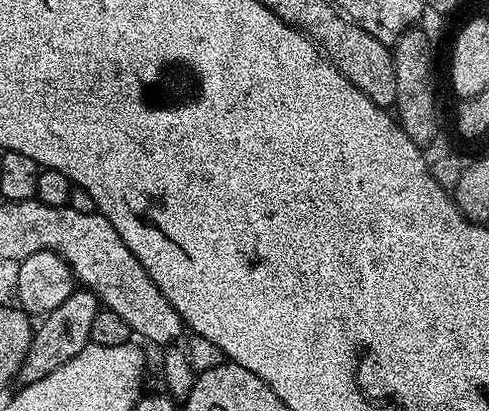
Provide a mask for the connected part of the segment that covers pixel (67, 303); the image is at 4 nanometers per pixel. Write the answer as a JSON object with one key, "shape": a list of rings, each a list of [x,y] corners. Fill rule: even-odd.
{"shape":[[[85,287],[75,291],[60,305],[45,314],[41,320],[42,325],[35,328],[33,343],[29,347],[28,355],[16,378],[19,386],[31,385],[40,379],[44,379],[56,367],[68,363],[68,359],[75,358],[80,351],[86,349],[91,342],[90,335],[92,324],[100,308],[100,302],[96,293]]]}

